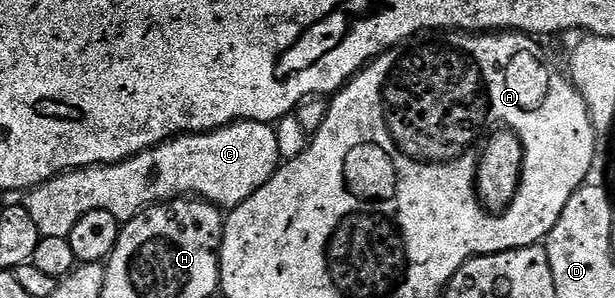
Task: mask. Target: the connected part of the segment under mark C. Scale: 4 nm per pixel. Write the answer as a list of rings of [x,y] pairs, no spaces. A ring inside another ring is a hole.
[[[295,114],[283,117],[274,127],[252,120],[236,120],[212,132],[176,136],[131,156],[122,164],[101,164],[65,172],[30,189],[21,203],[29,210],[40,237],[63,239],[77,226],[77,218],[89,214],[89,210],[109,210],[113,218],[126,222],[153,204],[190,196],[230,210],[269,182],[281,163],[279,152],[284,161],[289,161],[305,151],[308,143],[309,134]]]

